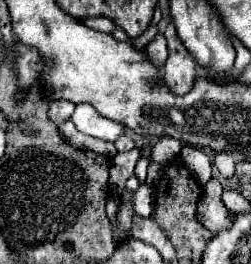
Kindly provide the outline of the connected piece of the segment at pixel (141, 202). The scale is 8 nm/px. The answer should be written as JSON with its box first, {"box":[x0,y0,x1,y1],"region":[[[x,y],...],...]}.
{"box":[123,184,155,218],"region":[[[141,184],[135,192],[126,190],[125,194],[123,194],[123,202],[131,202],[133,214],[137,214],[141,218],[147,218],[153,212],[153,206],[155,206],[153,186]]]}

